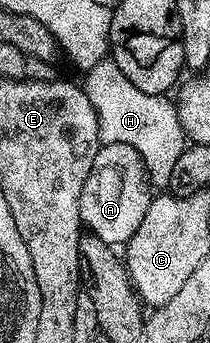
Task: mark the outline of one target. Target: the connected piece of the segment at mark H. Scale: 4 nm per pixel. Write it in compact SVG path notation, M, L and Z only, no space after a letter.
M105 60L94 64L87 73L88 99L94 104L94 112L98 116L98 132L103 145L130 144L148 173L148 181L153 187L167 187L170 172L174 172L174 164L178 156L182 156L186 145L186 135L180 123L180 112L175 101L163 94L142 92L142 88L134 88L130 80L118 68L118 64Z

